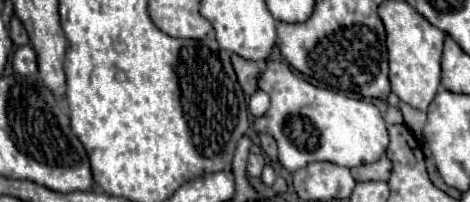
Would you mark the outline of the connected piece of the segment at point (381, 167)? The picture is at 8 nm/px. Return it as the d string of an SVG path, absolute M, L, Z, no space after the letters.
M382 156L380 160L364 166L352 168L352 176L356 182L366 182L366 180L388 180L392 174L392 162Z

